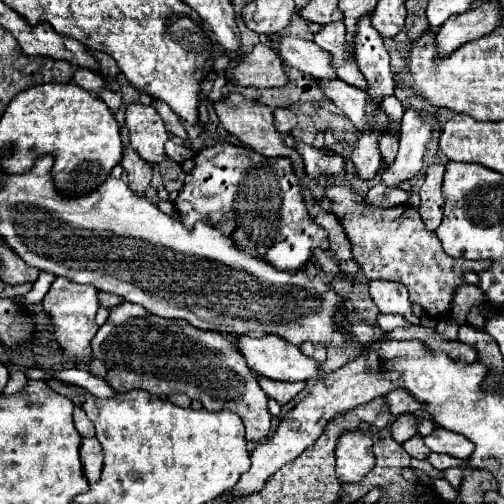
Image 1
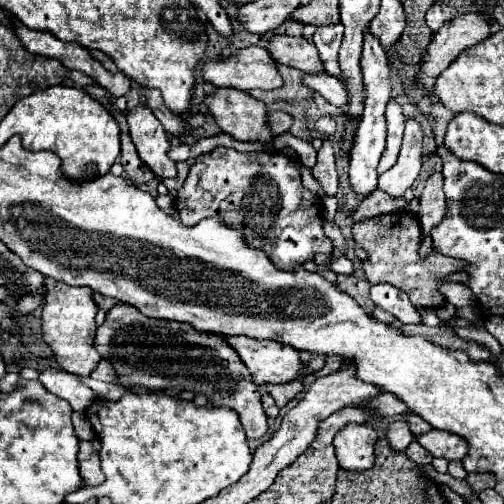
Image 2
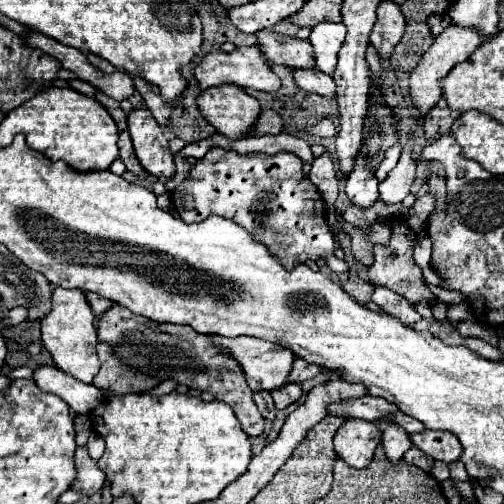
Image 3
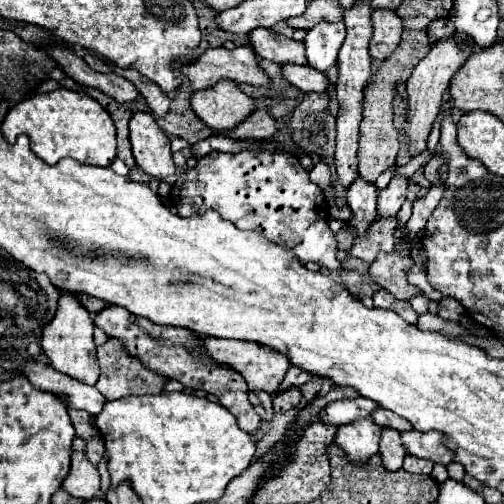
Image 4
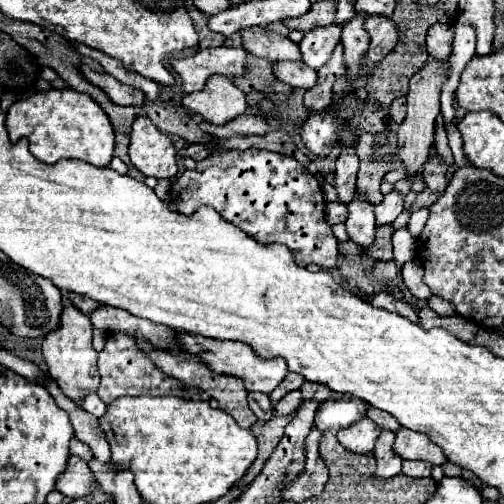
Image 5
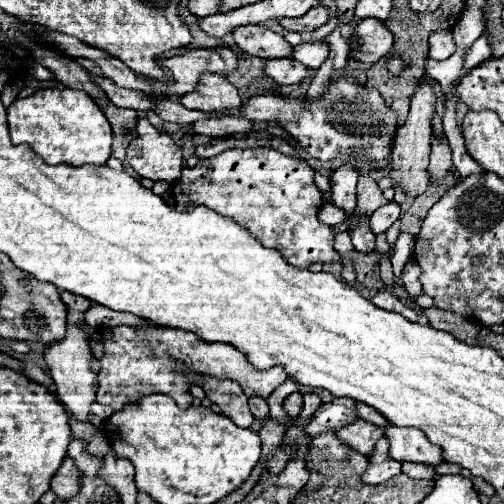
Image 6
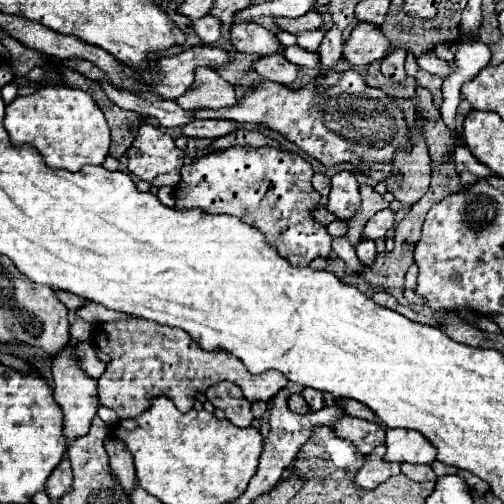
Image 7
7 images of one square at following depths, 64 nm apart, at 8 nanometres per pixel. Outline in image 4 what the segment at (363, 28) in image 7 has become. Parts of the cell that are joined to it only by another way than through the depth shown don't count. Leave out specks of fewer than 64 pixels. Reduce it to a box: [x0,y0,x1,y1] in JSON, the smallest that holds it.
[370,12,404,60]

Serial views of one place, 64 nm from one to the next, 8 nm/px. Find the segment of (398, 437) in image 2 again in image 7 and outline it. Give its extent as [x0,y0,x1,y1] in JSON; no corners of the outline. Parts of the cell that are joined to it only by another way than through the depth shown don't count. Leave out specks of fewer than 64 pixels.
[356,444,400,490]

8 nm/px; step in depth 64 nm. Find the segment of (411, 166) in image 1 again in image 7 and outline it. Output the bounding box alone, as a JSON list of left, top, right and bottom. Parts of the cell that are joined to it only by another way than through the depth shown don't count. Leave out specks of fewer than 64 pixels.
[364,210,396,240]

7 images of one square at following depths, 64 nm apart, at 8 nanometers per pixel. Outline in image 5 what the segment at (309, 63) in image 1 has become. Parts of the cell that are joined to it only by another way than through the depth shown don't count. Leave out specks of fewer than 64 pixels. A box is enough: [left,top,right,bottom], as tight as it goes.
[242,26,300,62]

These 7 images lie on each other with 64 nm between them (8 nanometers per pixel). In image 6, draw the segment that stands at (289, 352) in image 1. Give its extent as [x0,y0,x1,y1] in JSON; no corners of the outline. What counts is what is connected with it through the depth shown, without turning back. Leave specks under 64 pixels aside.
[96,326,288,410]

